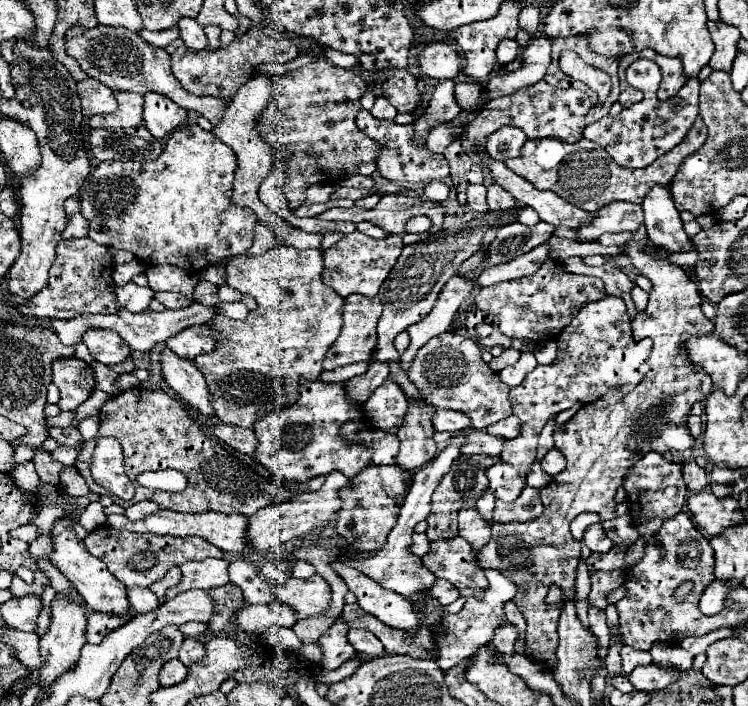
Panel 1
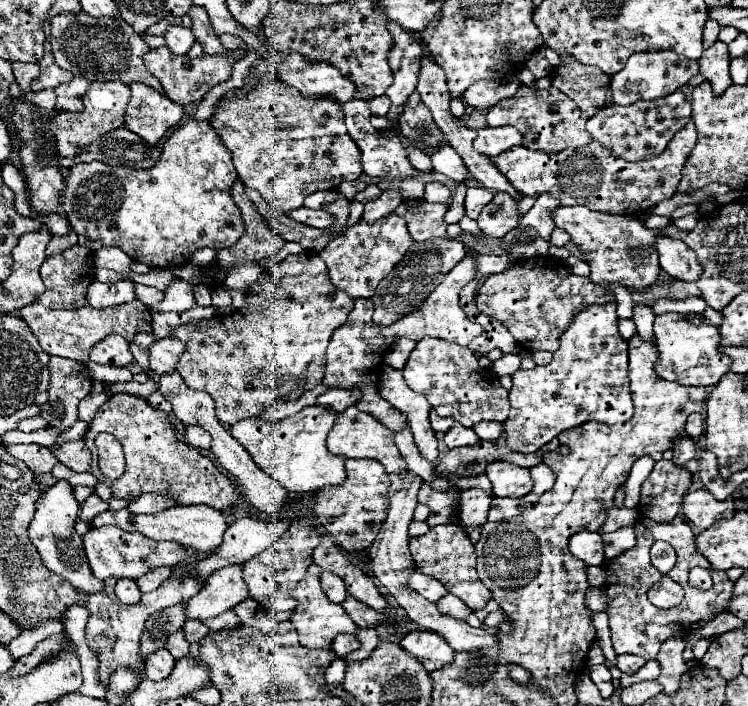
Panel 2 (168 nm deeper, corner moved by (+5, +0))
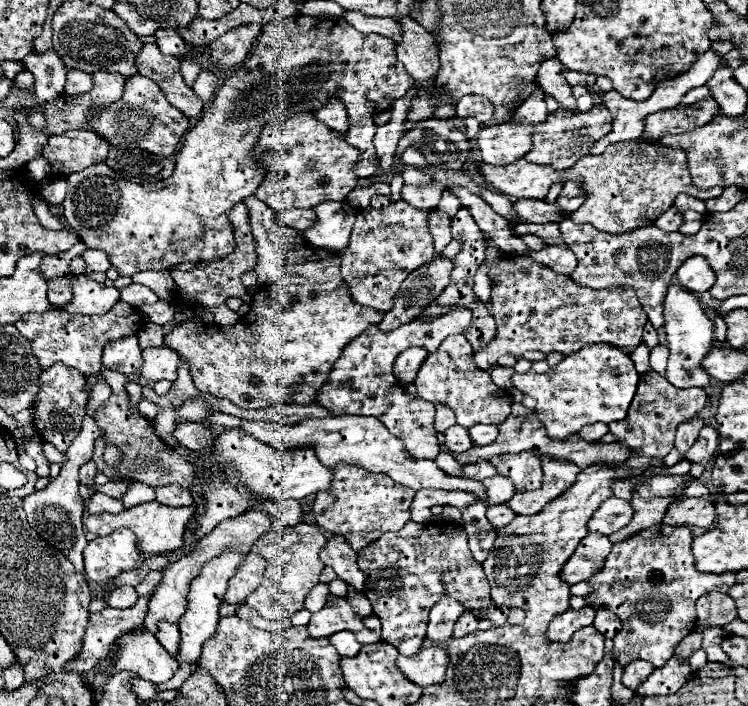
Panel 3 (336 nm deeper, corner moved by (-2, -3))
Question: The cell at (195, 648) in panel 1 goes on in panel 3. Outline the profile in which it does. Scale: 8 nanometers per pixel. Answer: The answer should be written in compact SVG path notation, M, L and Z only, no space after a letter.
M160 621L158 627L160 627L160 629L156 631L156 639L160 641L160 645L162 645L170 655L176 655L176 653L178 653L178 643L180 643L178 625L176 625L176 623L168 623L168 621Z

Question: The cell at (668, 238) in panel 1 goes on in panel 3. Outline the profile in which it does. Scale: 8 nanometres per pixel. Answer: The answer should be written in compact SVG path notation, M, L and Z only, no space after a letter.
M698 255L686 259L676 271L676 277L678 277L678 283L692 293L706 293L716 281L716 275L710 269L708 261L704 261L704 257L698 257Z

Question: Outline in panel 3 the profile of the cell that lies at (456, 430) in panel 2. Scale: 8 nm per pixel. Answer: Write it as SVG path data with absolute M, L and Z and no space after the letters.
M460 425L448 427L448 429L444 431L444 437L446 437L444 445L446 445L446 449L448 449L450 453L462 453L462 451L466 451L466 449L472 447L472 441L470 441L470 437L468 437L468 431L466 431L464 427L460 427Z

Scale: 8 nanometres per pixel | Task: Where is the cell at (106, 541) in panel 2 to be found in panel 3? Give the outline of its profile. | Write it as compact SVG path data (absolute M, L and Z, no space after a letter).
M126 527L90 541L82 551L82 557L86 577L96 583L106 583L122 571L138 567L146 559L146 555L138 551L134 533Z

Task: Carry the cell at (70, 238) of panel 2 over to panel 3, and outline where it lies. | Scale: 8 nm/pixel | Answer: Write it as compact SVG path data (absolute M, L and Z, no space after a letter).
M78 241L72 249L58 253L58 255L44 255L40 261L40 273L46 281L52 281L56 277L64 277L70 273L70 261L76 255L82 255L86 251L86 245Z

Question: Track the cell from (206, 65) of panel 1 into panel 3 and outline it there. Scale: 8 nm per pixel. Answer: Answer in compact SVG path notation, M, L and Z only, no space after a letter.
M144 43L142 51L136 55L136 67L140 75L146 75L156 81L164 91L166 99L186 117L200 115L204 105L196 99L196 93L186 87L180 75L180 59L162 55L156 43Z

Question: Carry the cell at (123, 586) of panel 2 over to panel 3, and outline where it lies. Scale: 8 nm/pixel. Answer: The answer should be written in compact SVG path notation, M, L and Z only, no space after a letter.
M124 585L124 587L114 587L110 591L110 595L106 597L106 603L110 607L116 607L116 609L128 609L136 603L136 599L138 599L138 595L136 595L134 587Z

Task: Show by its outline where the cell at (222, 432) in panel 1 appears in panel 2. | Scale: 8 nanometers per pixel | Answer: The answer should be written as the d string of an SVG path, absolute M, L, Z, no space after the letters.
M187 426L185 430L185 436L187 436L187 442L199 450L211 450L211 438L209 438L209 432L205 432L201 426Z

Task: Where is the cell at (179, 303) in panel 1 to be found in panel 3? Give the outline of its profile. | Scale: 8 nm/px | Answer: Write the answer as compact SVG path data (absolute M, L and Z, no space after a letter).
M130 283L128 287L120 289L120 299L126 301L128 305L132 305L132 307L142 307L146 303L156 303L158 295L150 287L144 287L144 285L138 285L138 283Z

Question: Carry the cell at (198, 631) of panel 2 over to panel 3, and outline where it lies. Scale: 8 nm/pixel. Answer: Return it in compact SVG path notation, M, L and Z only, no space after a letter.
M230 549L228 553L208 561L204 567L202 567L202 573L192 581L190 585L190 593L188 593L188 609L184 611L184 615L180 617L180 649L178 649L178 655L174 657L178 663L188 663L188 665L196 665L196 661L200 659L200 651L202 651L202 645L204 641L208 641L216 627L218 627L218 619L220 619L220 613L218 613L218 607L224 599L224 593L226 593L226 587L228 587L228 579L236 573L238 565L242 563L244 555L238 553L236 549Z

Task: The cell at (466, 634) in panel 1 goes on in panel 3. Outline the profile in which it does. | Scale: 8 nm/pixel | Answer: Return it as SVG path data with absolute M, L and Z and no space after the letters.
M432 643L428 647L422 647L414 657L398 655L396 667L404 673L406 679L410 679L420 687L438 685L444 681L444 673L448 667L448 653L444 647Z

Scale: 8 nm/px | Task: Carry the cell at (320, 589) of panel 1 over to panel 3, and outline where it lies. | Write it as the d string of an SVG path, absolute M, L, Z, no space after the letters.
M330 597L326 605L310 617L310 623L308 623L308 633L316 639L330 637L338 631L358 633L364 629L366 625L362 623L362 617L352 611L346 599L338 599L338 597Z

